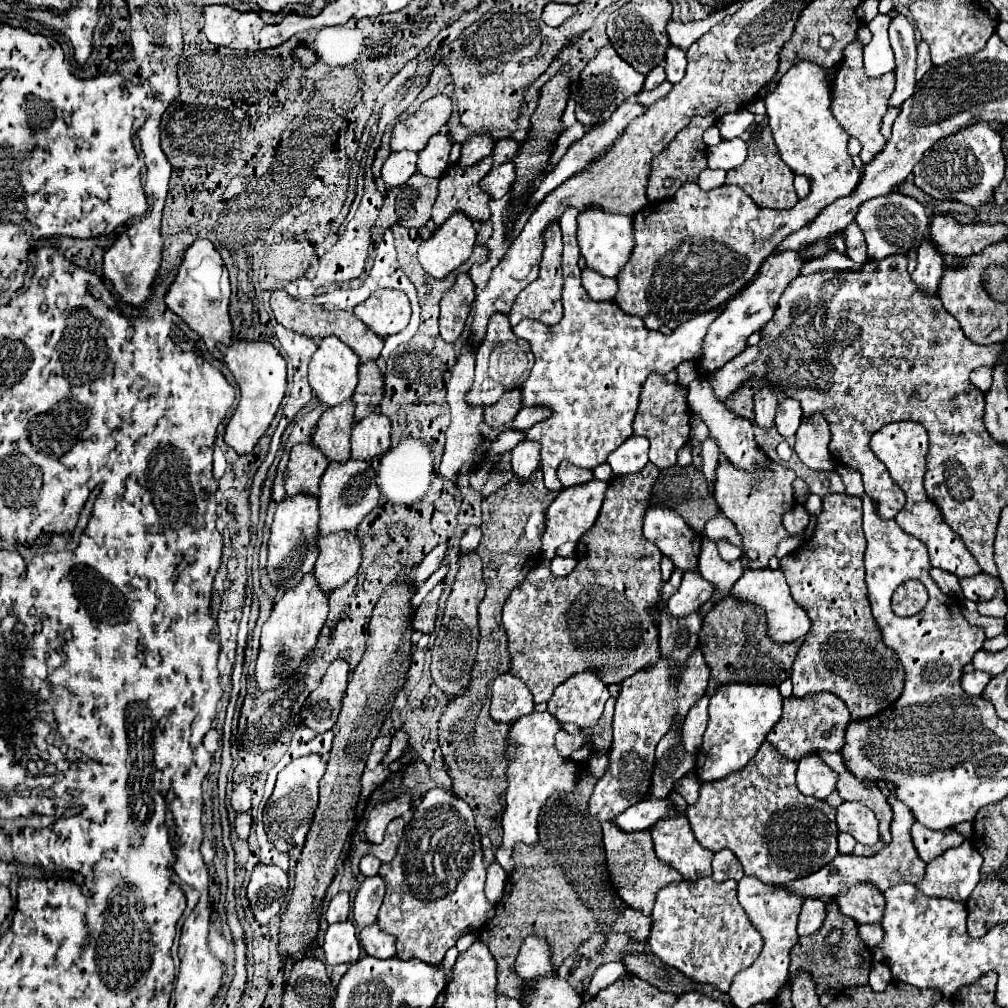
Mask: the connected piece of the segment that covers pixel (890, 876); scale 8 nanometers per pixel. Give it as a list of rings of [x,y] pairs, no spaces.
[[[887,783],[887,801],[893,807],[893,823],[891,823],[891,843],[885,845],[877,855],[871,857],[855,857],[855,855],[837,855],[831,863],[827,863],[823,869],[815,871],[813,875],[801,877],[797,881],[793,881],[789,887],[793,887],[795,891],[801,891],[805,897],[819,897],[819,895],[827,895],[833,897],[837,895],[837,891],[841,891],[841,887],[849,887],[849,883],[873,883],[877,885],[879,891],[887,891],[893,885],[899,883],[919,883],[925,875],[925,861],[921,861],[921,857],[917,855],[917,849],[911,841],[911,825],[915,823],[915,815],[913,811],[895,797],[895,785]]]

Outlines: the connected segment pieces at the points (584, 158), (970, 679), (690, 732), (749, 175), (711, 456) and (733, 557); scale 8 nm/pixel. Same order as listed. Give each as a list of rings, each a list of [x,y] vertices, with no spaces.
[[[633,97],[633,99],[627,99],[627,101],[625,101],[625,103],[623,103],[623,105],[621,105],[613,115],[611,115],[609,121],[603,121],[603,123],[591,127],[591,129],[585,133],[585,137],[583,137],[581,141],[577,141],[577,143],[573,143],[573,145],[569,147],[569,151],[565,153],[565,159],[561,159],[561,163],[557,163],[557,167],[553,167],[553,171],[545,175],[543,183],[539,185],[541,191],[543,191],[543,193],[551,193],[551,191],[557,189],[565,179],[569,179],[569,175],[575,175],[577,171],[583,171],[583,169],[585,169],[593,159],[597,159],[599,155],[603,155],[605,149],[611,147],[613,139],[617,139],[617,135],[621,135],[621,131],[625,131],[625,127],[629,125],[631,119],[643,115],[645,111],[647,111],[647,107],[641,105],[641,103],[637,103],[635,97]]]
[[[973,671],[973,673],[963,675],[963,689],[969,691],[969,695],[981,695],[989,681],[991,681],[991,675],[989,673]]]
[[[703,695],[687,713],[685,717],[685,725],[683,725],[683,743],[685,749],[689,753],[693,753],[695,749],[701,747],[701,737],[707,729],[707,705],[709,705],[709,697]]]
[[[765,125],[759,133],[751,133],[745,143],[747,143],[747,149],[749,149],[747,159],[737,169],[727,171],[725,185],[739,185],[739,187],[743,187],[743,191],[757,203],[757,207],[791,209],[799,201],[799,197],[797,197],[797,193],[793,189],[795,173],[787,165],[783,165],[783,161],[779,159],[769,125]]]
[[[707,437],[703,441],[701,449],[703,449],[703,473],[711,481],[709,485],[713,487],[713,483],[715,483],[715,467],[719,463],[719,445],[717,445],[717,441],[713,437]]]
[[[717,541],[717,545],[719,545],[719,555],[721,555],[727,563],[733,563],[733,561],[737,561],[737,559],[741,557],[741,549],[729,545],[727,541]]]

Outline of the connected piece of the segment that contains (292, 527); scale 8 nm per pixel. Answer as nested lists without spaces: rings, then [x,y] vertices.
[[[309,493],[285,497],[285,501],[279,503],[273,517],[267,559],[269,579],[277,589],[289,589],[293,587],[293,583],[301,581],[303,575],[313,571],[315,561],[319,557],[317,537],[319,537],[319,499]]]

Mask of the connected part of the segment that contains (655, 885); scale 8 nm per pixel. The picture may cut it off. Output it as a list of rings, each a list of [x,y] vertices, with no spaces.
[[[603,821],[603,843],[607,853],[607,869],[611,875],[611,883],[621,895],[625,903],[643,911],[643,915],[651,915],[653,899],[657,891],[673,881],[681,881],[681,873],[663,863],[653,849],[651,831],[621,831],[613,821]]]

